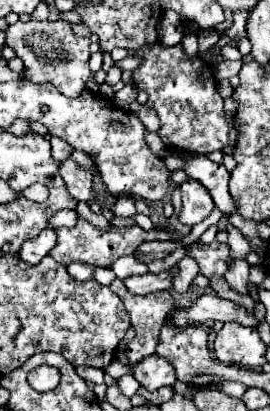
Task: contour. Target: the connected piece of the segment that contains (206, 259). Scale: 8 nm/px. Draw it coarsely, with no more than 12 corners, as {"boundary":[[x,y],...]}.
{"boundary":[[218,241],[188,249],[206,277],[224,275],[232,263],[230,247]]}

